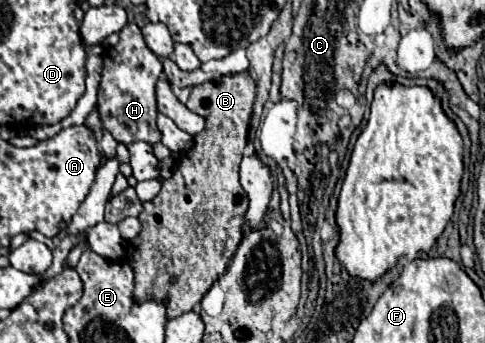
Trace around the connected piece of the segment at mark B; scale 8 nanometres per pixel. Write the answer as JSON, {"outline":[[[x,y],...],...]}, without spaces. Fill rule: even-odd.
{"outline":[[[247,73],[227,75],[201,83],[191,89],[187,109],[205,119],[205,129],[193,139],[193,149],[187,151],[187,159],[179,161],[177,171],[183,181],[165,181],[163,193],[153,201],[143,203],[143,213],[139,215],[143,223],[141,235],[131,241],[131,267],[135,273],[133,297],[137,303],[163,301],[167,309],[167,319],[179,317],[193,311],[207,289],[225,273],[229,261],[233,259],[241,243],[241,225],[247,207],[247,195],[239,183],[239,163],[243,149],[247,145],[249,119],[255,103],[255,81]]]}

